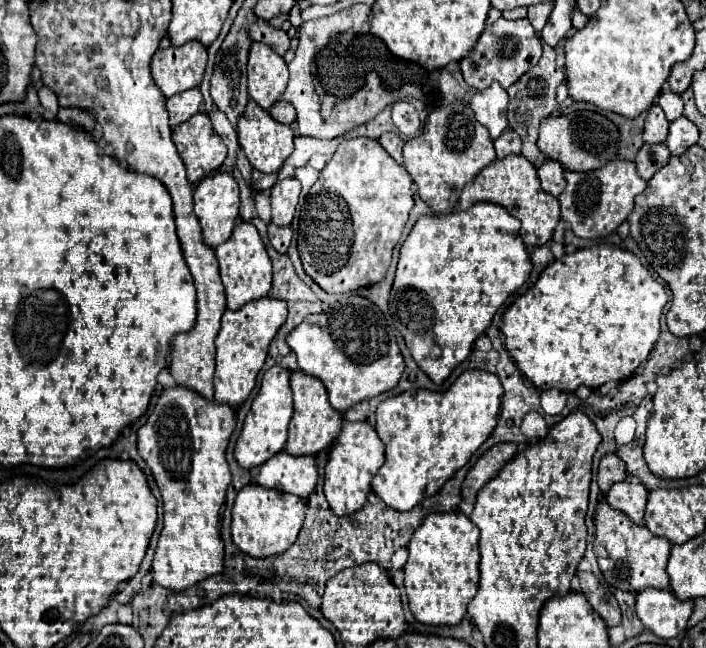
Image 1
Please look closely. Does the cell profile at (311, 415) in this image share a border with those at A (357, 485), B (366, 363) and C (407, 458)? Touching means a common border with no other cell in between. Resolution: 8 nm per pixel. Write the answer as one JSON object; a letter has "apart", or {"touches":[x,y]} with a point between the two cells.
{"A":{"touches":[336,436]},"B":{"touches":[324,387]},"C":"apart"}

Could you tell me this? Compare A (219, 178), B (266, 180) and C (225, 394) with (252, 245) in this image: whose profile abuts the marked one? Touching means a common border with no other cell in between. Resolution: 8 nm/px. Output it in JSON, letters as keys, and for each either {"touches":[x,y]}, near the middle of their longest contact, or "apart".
{"A":{"touches":[230,235]},"B":"apart","C":{"touches":[247,302]}}

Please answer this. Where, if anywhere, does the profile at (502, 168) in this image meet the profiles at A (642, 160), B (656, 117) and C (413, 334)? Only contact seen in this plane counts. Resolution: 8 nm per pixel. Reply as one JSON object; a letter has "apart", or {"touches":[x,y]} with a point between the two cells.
{"A":"apart","B":"apart","C":{"touches":[506,211]}}

